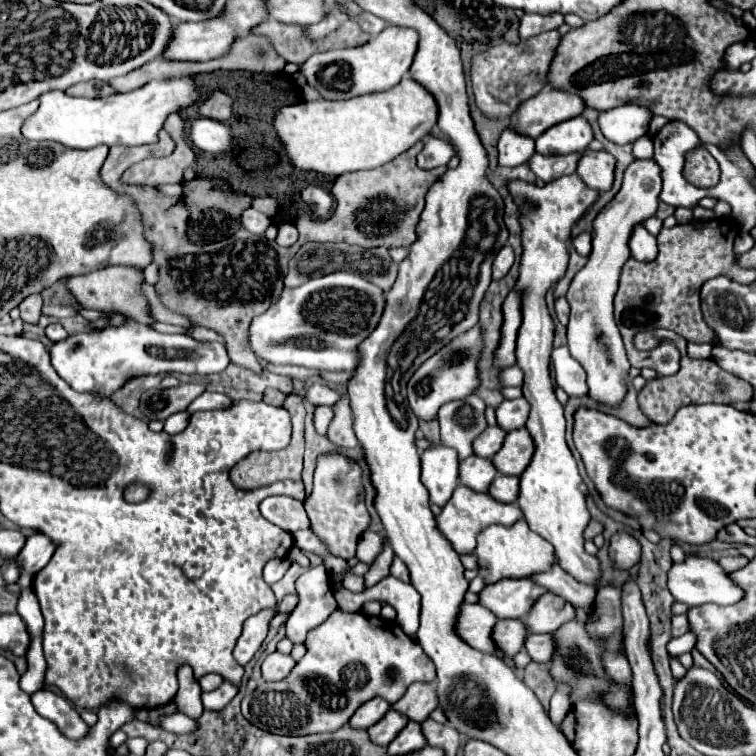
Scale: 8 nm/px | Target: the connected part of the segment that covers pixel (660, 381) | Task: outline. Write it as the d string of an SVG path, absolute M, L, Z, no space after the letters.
M658 328L658 330L638 332L634 336L634 344L642 344L644 342L644 348L650 350L650 348L658 346L660 338L670 338L680 348L682 360L680 360L680 370L674 376L656 376L654 380L648 380L646 386L638 392L640 410L650 418L650 422L654 422L654 424L668 424L674 418L674 414L682 406L688 406L688 404L708 404L708 402L734 404L734 402L748 402L748 400L752 400L754 388L748 382L744 382L742 378L722 370L716 362L712 362L712 358L706 358L706 360L690 358L686 354L686 340L684 340L684 336L680 336L680 334L672 332L672 330Z

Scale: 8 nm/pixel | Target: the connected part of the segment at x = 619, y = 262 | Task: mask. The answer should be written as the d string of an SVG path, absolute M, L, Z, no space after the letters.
M652 158L634 160L624 172L624 182L620 192L596 216L590 260L574 276L570 290L566 292L566 298L572 308L568 322L568 348L588 374L588 388L590 388L588 394L602 404L616 406L624 398L628 388L630 362L626 358L620 330L616 328L612 316L612 300L618 288L620 268L624 266L624 260L630 258L630 250L628 250L630 232L638 222L644 222L650 216L654 216L658 208L660 192L662 192L660 166Z

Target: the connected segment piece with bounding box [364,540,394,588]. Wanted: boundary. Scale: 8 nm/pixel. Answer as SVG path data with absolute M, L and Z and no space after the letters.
M384 540L382 544L382 552L376 556L374 564L370 566L370 570L364 574L364 580L366 580L366 588L370 588L372 584L380 582L382 578L386 578L390 574L390 564L392 564L392 558L394 558L394 550L392 546Z

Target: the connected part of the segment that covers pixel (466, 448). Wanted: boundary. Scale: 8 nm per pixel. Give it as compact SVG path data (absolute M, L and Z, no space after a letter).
M470 394L462 400L444 404L438 412L440 440L458 450L460 460L472 454L472 440L486 430L484 408L486 404L476 394Z

